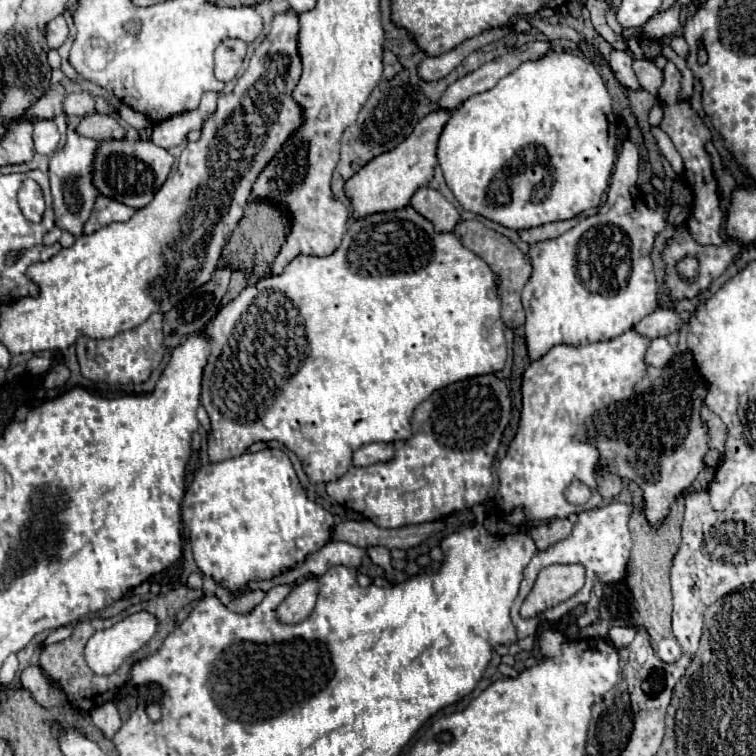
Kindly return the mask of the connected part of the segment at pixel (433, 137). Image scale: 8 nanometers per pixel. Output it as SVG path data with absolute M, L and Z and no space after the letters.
M435 110L435 112L427 114L413 128L411 136L407 136L407 140L403 140L403 144L399 144L391 152L385 152L383 156L377 156L367 166L363 166L355 176L351 176L351 180L347 180L345 196L351 202L351 218L353 220L359 220L363 216L371 216L377 212L405 208L409 204L411 196L421 186L427 186L433 180L433 168L437 164L437 158L435 158L437 140L439 140L443 126L449 120L449 116L451 116L449 110Z

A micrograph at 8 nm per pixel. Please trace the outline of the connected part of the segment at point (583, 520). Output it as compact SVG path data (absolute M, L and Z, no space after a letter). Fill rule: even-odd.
M611 502L607 506L601 506L601 508L595 508L595 510L587 510L587 512L581 512L579 514L579 522L573 526L573 532L569 538L561 540L559 544L551 546L549 550L545 552L537 552L537 556L529 562L527 570L525 570L525 580L521 582L521 590L519 590L519 596L511 608L511 620L517 628L517 634L519 638L527 638L527 636L535 636L539 630L543 630L545 626L553 626L557 624L571 608L575 608L577 604L585 604L589 602L589 596L591 596L591 590L595 586L595 580L599 580L601 584L611 584L611 582L617 582L625 576L625 568L627 568L627 560L629 560L629 552L631 552L631 534L629 534L629 528L627 528L627 520L633 512L633 506L631 504L623 504L623 502ZM551 564L583 564L587 568L587 578L585 578L585 586L575 594L571 596L569 600L541 612L539 616L531 618L531 620L523 620L519 616L519 608L523 604L523 600L527 598L527 594L531 592L533 584L535 584L535 578L537 574L541 572L541 568L545 566L551 566Z

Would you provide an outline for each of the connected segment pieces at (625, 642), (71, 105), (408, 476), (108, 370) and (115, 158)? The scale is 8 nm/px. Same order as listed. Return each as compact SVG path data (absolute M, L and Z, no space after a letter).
M611 628L607 634L607 640L615 646L615 648L627 648L631 644L631 640L635 638L637 628Z
M75 92L67 94L67 100L63 102L65 114L69 116L91 116L95 114L95 100L89 92Z
M493 374L467 378L447 388L433 392L413 412L413 436L401 444L389 462L379 462L367 468L349 468L349 472L337 482L327 484L327 494L339 504L363 514L381 528L401 528L409 524L425 524L441 520L453 512L467 510L473 504L487 500L493 484L491 464L499 448L505 426L511 416L511 398L507 386Z
M155 312L149 320L133 330L119 332L107 340L93 340L93 338L79 338L75 342L77 360L81 366L81 374L91 382L105 382L105 384L141 384L149 380L153 370L161 364L163 356L171 352L163 344L163 314Z
M107 140L99 144L93 182L103 196L109 196L133 208L143 208L153 200L155 192L163 186L171 166L173 156L165 148L155 146L151 140L137 140L137 142Z

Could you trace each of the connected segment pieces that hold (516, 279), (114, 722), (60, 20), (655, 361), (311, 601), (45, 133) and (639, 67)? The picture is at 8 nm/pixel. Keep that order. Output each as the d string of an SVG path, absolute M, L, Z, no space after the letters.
M461 220L453 234L469 248L473 250L477 256L481 256L499 276L501 276L501 286L499 286L499 294L501 294L501 304L503 304L503 322L509 328L517 328L525 322L525 312L521 306L521 290L527 284L527 280L533 274L533 266L531 266L531 258L527 254L523 254L507 236L487 228L485 224L481 224L479 220Z
M107 702L107 704L91 710L91 718L93 718L95 726L99 726L105 732L107 738L113 738L113 734L121 728L121 716L113 702Z
M57 16L49 26L47 26L47 44L53 50L59 50L69 38L69 26L63 16Z
M655 338L647 350L647 364L663 368L671 362L671 356L675 356L675 348L665 338Z
M307 578L305 582L297 584L283 600L283 604L277 608L279 620L285 624L297 624L305 620L317 602L317 592L319 592L317 578Z
M37 120L35 130L33 130L33 142L35 142L35 152L39 154L53 154L57 144L59 144L59 130L53 120Z
M635 60L633 62L633 70L639 78L641 88L645 88L649 94L653 94L659 100L659 88L663 84L663 72L661 68L657 68L653 62L645 62L645 60Z

